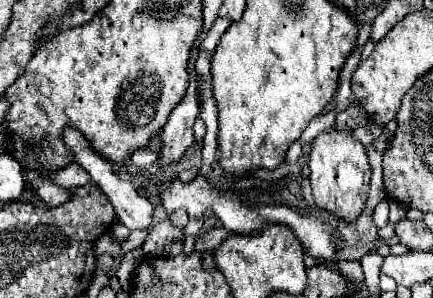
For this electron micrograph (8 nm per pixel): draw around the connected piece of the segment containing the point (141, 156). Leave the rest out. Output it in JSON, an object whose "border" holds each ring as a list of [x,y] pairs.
{"border":[[[136,149],[136,153],[130,155],[130,161],[132,161],[136,167],[140,167],[140,169],[150,167],[156,159],[158,159],[158,155],[154,155],[150,149]]]}

